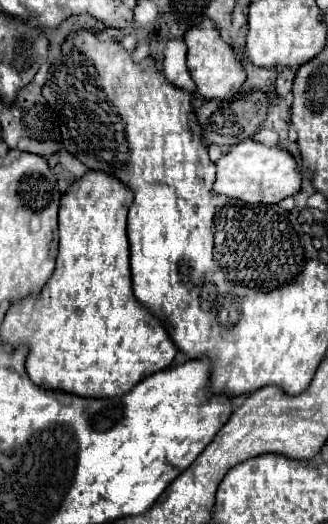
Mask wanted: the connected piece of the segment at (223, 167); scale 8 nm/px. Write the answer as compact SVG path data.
M252 139L238 143L216 161L216 183L214 191L226 197L242 199L246 203L280 203L286 197L292 197L302 187L302 175L296 165L296 159L290 151L282 147L266 147Z

